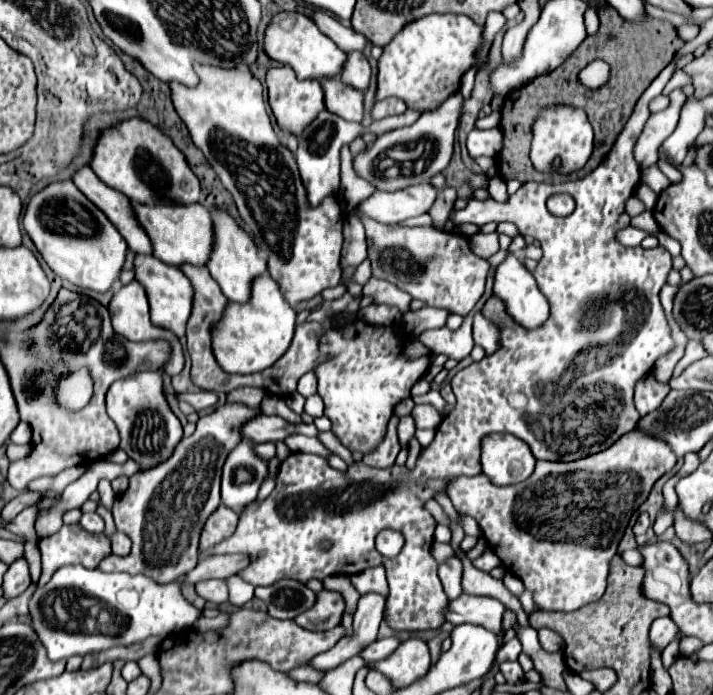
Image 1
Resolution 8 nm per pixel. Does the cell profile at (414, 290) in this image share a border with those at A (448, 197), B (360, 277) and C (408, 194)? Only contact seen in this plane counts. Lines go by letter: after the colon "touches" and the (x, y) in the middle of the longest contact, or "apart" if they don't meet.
A: touches (437, 228)
B: touches (370, 266)
C: touches (377, 220)

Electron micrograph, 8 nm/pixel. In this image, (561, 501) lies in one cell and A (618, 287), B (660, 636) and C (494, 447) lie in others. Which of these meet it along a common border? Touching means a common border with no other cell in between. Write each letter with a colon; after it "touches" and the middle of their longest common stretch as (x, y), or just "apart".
A: touches (588, 454)
B: apart
C: touches (512, 482)

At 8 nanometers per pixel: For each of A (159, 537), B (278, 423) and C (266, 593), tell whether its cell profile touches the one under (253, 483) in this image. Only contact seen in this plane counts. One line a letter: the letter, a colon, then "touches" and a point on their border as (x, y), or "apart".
A: touches (222, 468)
B: touches (250, 439)
C: apart

